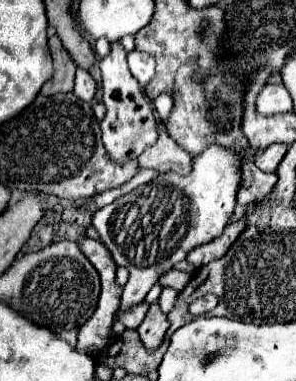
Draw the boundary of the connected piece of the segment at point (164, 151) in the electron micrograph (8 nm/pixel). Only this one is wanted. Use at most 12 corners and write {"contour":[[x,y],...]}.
{"contour":[[161,125],[157,143],[137,161],[159,173],[189,175],[193,155]]}

